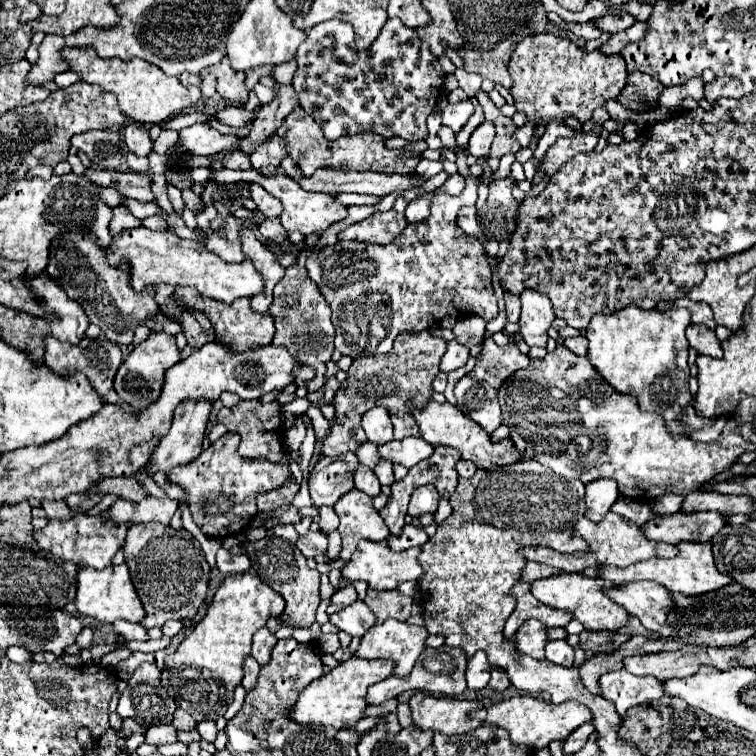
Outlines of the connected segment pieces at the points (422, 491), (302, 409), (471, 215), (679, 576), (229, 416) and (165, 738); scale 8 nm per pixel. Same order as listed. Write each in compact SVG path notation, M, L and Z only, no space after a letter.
M425 484L421 488L417 488L411 496L411 502L409 502L409 514L411 516L421 516L421 514L433 514L437 510L437 502L439 502L439 494L437 494L437 488L433 484Z
M295 398L293 402L283 405L281 407L281 411L289 412L289 414L293 414L293 416L303 416L303 414L307 412L307 408L309 408L309 406L317 406L317 408L321 408L323 404L331 404L331 402L325 402L325 400L309 402L307 398Z
M463 206L463 208L459 210L457 224L459 224L459 228L463 228L463 232L465 232L465 234L475 236L475 238L479 238L481 242L485 240L483 232L481 232L481 228L479 228L477 220L475 220L475 206Z
M683 542L677 546L679 554L673 560L665 560L665 558L649 558L643 562L635 562L627 568L615 568L615 566L603 566L599 576L603 580L615 582L615 584L625 584L625 582L635 582L635 580L651 580L661 584L663 588L667 588L673 594L685 594L685 596L701 596L713 590L719 590L727 584L733 582L731 576L721 574L715 568L713 562L713 554L711 554L711 542L699 544L699 542Z
M241 400L239 404L231 406L231 408L221 408L217 414L217 422L225 424L229 430L235 430L241 436L241 444L239 444L239 454L243 458L267 458L269 462L283 462L289 464L289 458L285 454L285 444L283 444L283 430L281 426L281 418L279 418L279 402L271 402L271 404L261 404L259 400L253 402L245 402Z
M159 724L159 726L151 726L145 734L145 740L149 744L165 744L165 742L177 742L177 730L171 724Z

